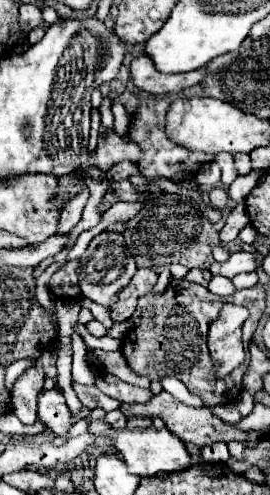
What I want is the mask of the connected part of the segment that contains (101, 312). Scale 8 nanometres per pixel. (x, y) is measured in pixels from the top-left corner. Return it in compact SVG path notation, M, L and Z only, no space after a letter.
M83 298L83 304L93 312L93 318L97 318L106 329L113 326L114 322L112 321L111 316L109 316L109 308L105 308L105 306L101 306L101 304L95 304L95 302L87 300L87 298Z

